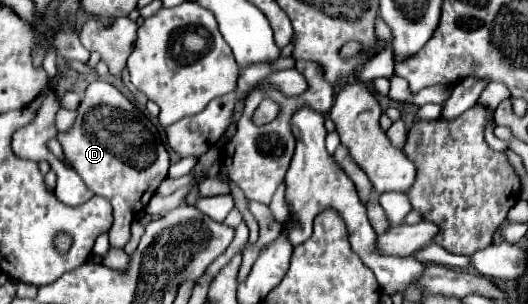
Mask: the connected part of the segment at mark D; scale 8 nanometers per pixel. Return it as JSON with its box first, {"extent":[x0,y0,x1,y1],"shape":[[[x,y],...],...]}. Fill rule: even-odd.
{"extent":[58,82,168,248],"shape":[[[92,82],[76,114],[72,128],[58,134],[58,142],[62,144],[66,162],[80,174],[84,184],[112,204],[114,222],[108,230],[110,246],[124,248],[130,238],[130,222],[148,204],[156,186],[168,174],[168,152],[148,116],[144,112],[140,116],[140,110],[108,82]]]}

